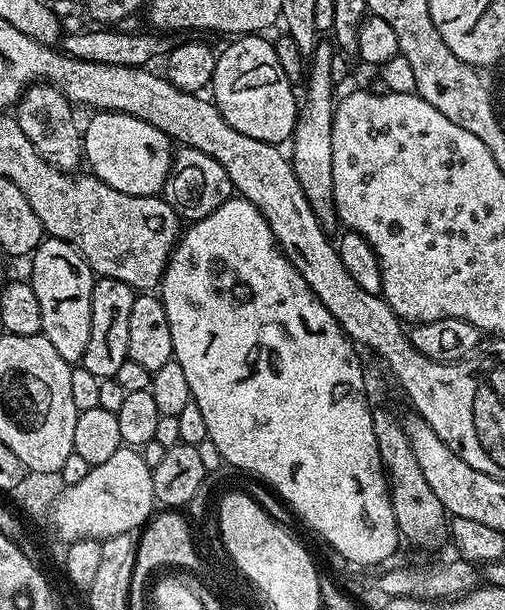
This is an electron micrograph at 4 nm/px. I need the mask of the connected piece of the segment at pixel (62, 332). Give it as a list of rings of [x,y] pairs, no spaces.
[[[47,237],[30,254],[31,274],[29,280],[41,307],[43,336],[53,343],[61,359],[72,363],[82,362],[85,347],[89,347],[91,326],[91,300],[97,277],[89,263],[69,243],[56,237]]]

